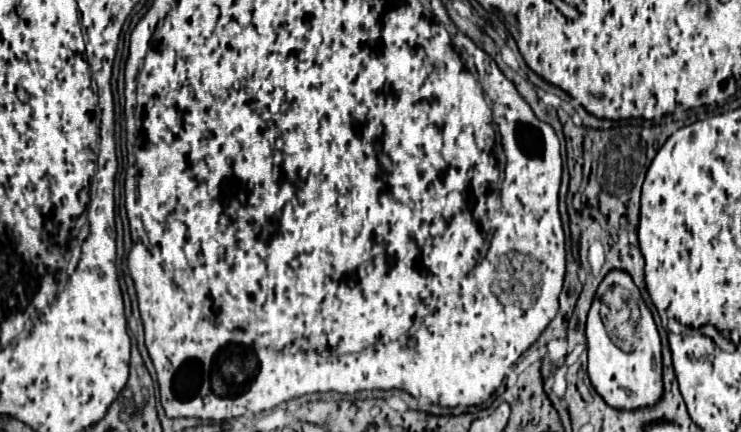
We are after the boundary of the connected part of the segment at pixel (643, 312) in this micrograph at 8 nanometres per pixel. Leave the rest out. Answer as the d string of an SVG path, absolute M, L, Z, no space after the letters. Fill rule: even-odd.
M612 270L600 284L596 298L592 302L592 308L588 312L588 322L586 322L586 340L588 340L588 376L594 386L594 390L604 398L608 406L614 406L616 410L640 410L640 408L650 408L656 406L662 400L664 394L664 384L662 384L662 344L660 344L660 334L654 324L652 312L646 308L640 290L634 286L632 278L622 272L622 270ZM612 286L628 286L632 298L636 298L640 306L640 340L634 346L632 352L622 352L610 336L606 336L606 328L600 318L600 306L604 300L604 294Z

